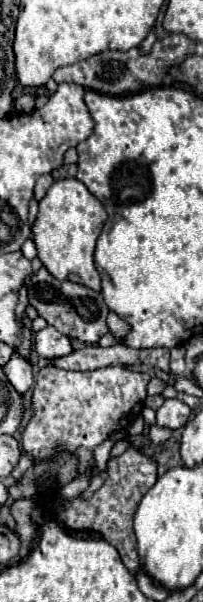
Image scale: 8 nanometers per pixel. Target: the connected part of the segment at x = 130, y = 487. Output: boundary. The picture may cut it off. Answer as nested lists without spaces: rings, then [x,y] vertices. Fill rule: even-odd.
[[[127,448],[125,454],[121,454],[119,458],[111,458],[105,484],[89,500],[75,498],[71,502],[71,506],[59,514],[59,518],[61,518],[63,526],[67,526],[71,530],[99,532],[109,544],[113,544],[119,550],[123,564],[131,572],[137,572],[139,556],[137,556],[137,540],[135,540],[135,532],[133,532],[133,516],[135,516],[135,510],[137,510],[141,498],[155,484],[155,480],[157,480],[157,464],[151,458],[147,458],[141,450]]]

